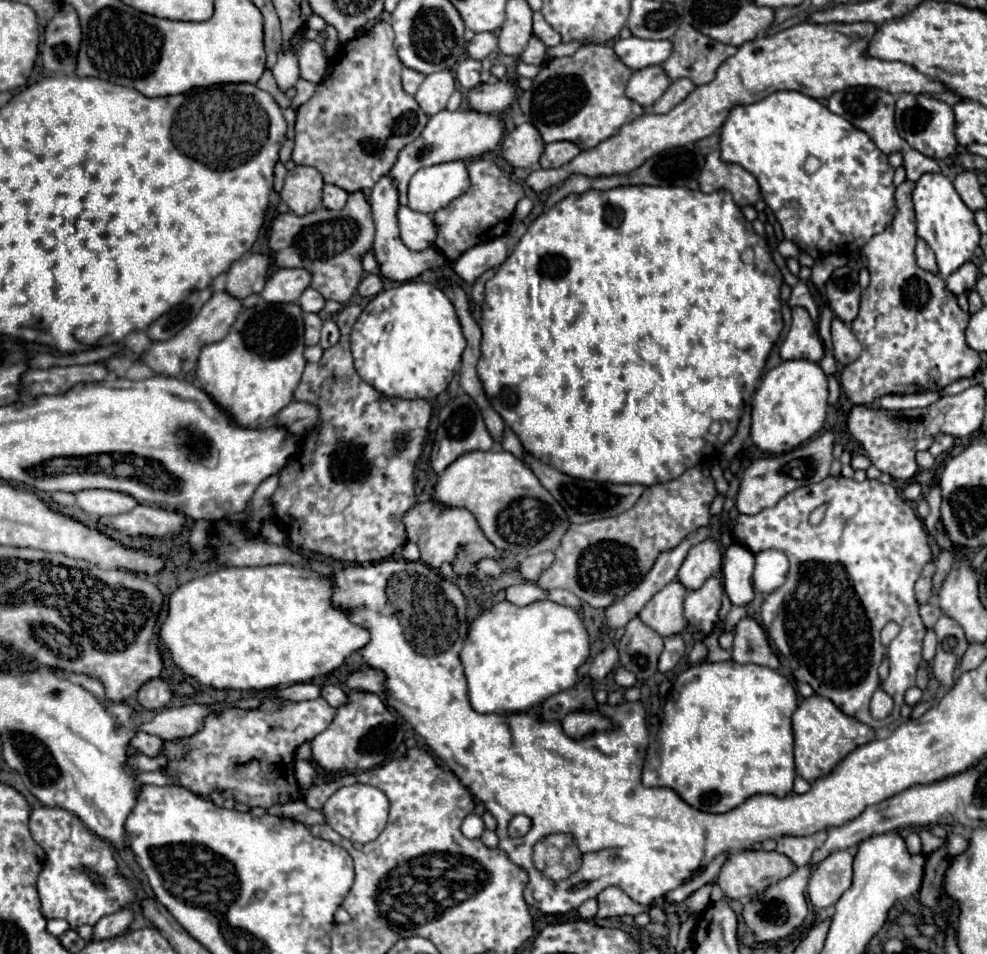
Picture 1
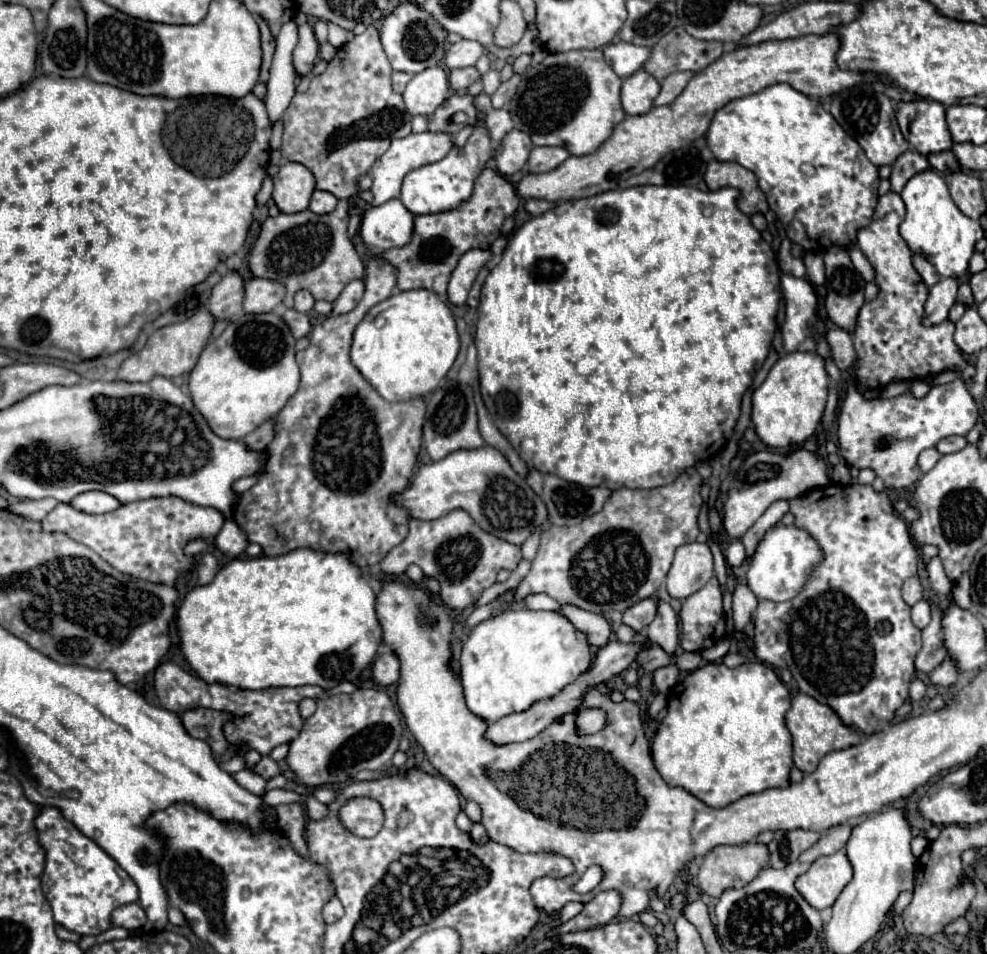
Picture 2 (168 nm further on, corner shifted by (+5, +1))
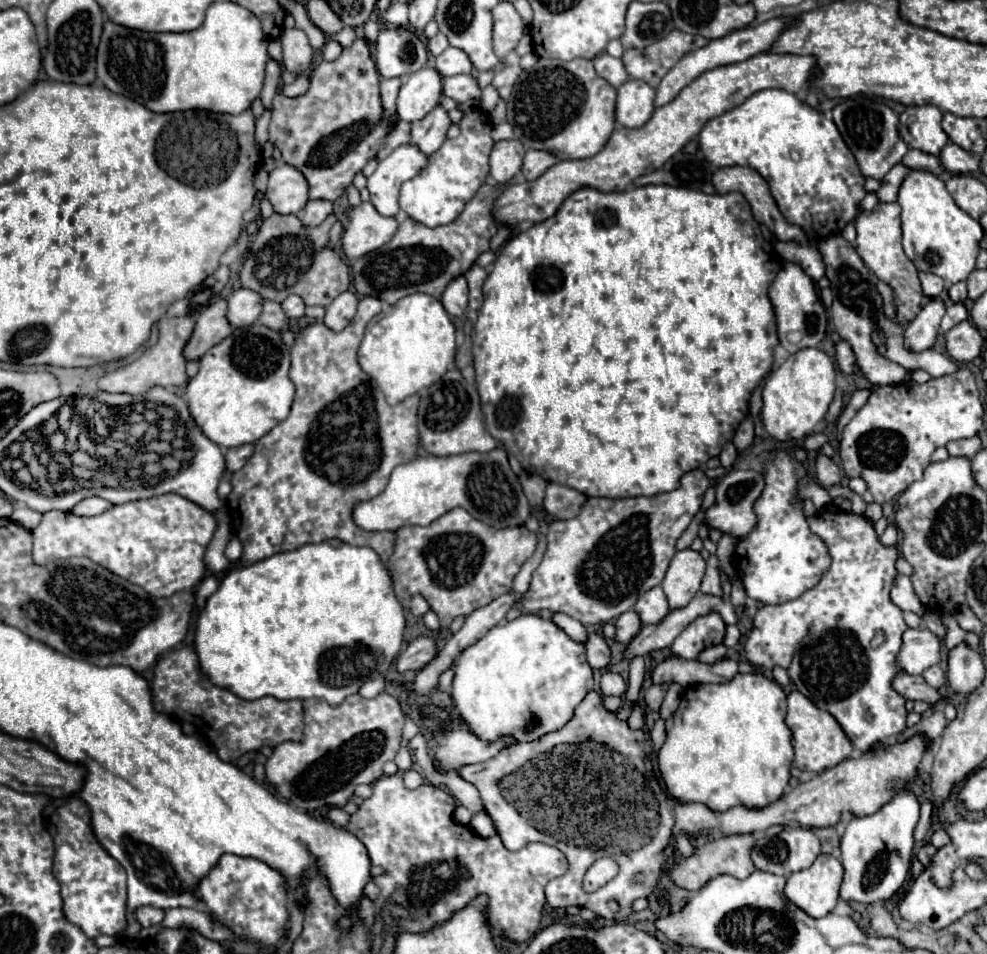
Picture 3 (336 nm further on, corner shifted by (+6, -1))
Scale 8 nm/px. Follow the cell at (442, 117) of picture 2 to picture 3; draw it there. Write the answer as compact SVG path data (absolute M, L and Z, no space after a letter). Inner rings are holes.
M438 106L428 112L422 120L412 124L412 144L416 144L424 154L434 154L446 140L446 132L452 126L448 112Z

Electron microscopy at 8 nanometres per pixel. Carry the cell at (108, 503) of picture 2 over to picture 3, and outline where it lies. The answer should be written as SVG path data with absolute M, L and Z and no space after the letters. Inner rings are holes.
M92 496L92 498L84 498L82 502L78 502L72 512L76 516L98 516L98 514L106 512L108 508L112 508L112 504L108 500L98 498L98 496Z

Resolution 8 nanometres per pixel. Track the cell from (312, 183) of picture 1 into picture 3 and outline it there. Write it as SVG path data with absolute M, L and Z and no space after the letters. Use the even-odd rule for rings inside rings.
M280 164L270 172L266 198L278 214L296 214L308 202L308 182L298 168Z

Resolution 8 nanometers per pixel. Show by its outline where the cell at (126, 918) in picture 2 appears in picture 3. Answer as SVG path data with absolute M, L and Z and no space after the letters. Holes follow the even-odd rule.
M142 906L142 908L136 908L134 916L136 916L136 920L140 922L142 928L148 928L148 926L162 922L164 910L158 910L158 908L152 908L152 906Z

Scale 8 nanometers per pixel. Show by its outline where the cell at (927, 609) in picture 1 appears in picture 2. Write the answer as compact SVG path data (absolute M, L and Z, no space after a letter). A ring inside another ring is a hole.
M919 600L913 608L911 608L911 620L917 628L925 628L931 620L931 608L925 600Z

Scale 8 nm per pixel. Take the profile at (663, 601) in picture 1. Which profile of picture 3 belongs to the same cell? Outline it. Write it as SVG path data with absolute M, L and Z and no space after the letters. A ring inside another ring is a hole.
M634 610L624 612L616 620L616 640L622 644L628 644L640 632L640 628L642 628L642 622L640 622L638 612L634 612Z

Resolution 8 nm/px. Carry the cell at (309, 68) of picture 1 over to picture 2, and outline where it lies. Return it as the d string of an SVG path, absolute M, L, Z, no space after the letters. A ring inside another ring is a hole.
M299 12L295 16L295 22L299 26L299 42L293 50L293 66L299 76L305 76L311 72L311 68L319 56L319 42L315 38L313 26L309 24L309 18L303 12Z

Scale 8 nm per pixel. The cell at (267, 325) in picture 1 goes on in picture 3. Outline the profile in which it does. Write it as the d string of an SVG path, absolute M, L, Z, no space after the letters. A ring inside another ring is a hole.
M254 322L252 326L246 328L236 328L234 338L232 336L224 338L220 344L210 348L200 358L198 374L188 380L186 396L194 422L212 442L216 442L222 448L242 446L260 440L266 432L270 432L270 428L274 428L274 424L282 422L290 412L296 388L288 378L288 368L290 368L290 348L284 344L278 332L266 328L260 322Z

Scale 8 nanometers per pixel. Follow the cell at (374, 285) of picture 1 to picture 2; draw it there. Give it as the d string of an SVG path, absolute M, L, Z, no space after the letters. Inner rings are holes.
M361 280L349 282L345 286L345 290L339 294L339 298L335 300L331 314L335 316L335 314L347 314L347 312L351 312L359 304L359 300L363 296L363 290L365 290L365 284Z

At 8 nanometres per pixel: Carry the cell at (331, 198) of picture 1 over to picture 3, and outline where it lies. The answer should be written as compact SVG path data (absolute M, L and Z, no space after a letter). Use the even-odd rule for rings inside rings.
M308 200L302 212L298 212L298 218L306 226L318 226L326 220L326 216L332 212L332 202L328 200Z

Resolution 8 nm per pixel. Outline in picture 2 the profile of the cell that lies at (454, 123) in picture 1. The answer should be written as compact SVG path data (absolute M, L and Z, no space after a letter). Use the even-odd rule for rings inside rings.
M435 132L409 134L407 138L391 142L391 148L371 168L371 178L373 178L371 192L375 196L373 204L377 206L383 202L389 202L391 198L399 198L399 190L401 190L401 182L403 182L405 174L409 174L411 170L415 170L419 166L433 164L433 162L441 160L451 148L453 148L453 138L449 134L441 134L441 132L437 132L437 134Z

